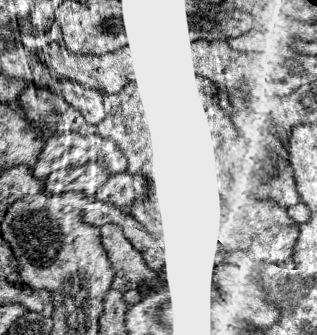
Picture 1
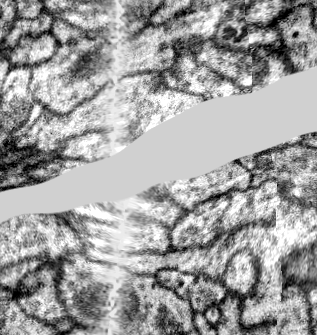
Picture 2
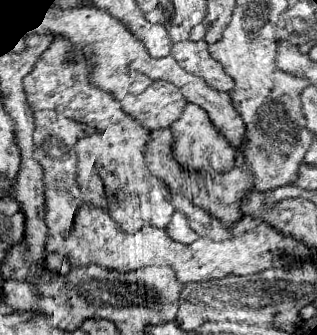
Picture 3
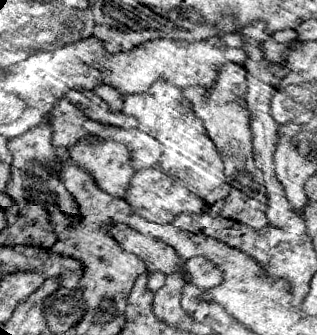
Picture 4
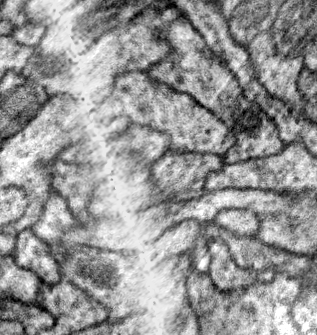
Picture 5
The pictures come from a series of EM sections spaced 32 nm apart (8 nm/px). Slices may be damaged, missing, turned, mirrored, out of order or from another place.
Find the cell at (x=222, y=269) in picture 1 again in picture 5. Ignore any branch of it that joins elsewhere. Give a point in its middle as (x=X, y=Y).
(x=242, y=222)

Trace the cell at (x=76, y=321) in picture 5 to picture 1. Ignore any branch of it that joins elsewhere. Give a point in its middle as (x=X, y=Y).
(x=0, y=262)

